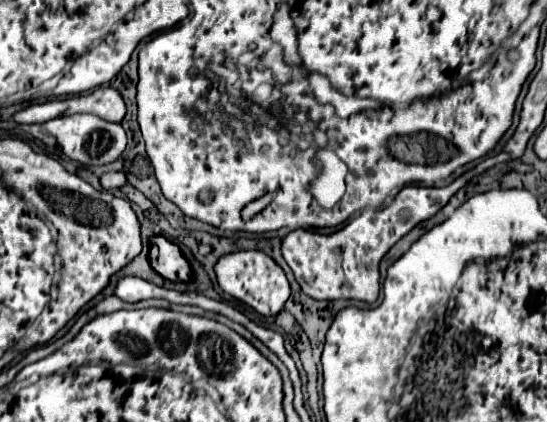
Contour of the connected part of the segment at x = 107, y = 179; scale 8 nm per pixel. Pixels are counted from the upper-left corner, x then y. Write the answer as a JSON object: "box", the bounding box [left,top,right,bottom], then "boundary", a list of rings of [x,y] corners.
{"box":[99,172,127,190],"boundary":[[[105,172],[105,174],[99,176],[99,182],[105,190],[117,190],[123,184],[127,184],[127,178],[125,178],[123,172]]]}

